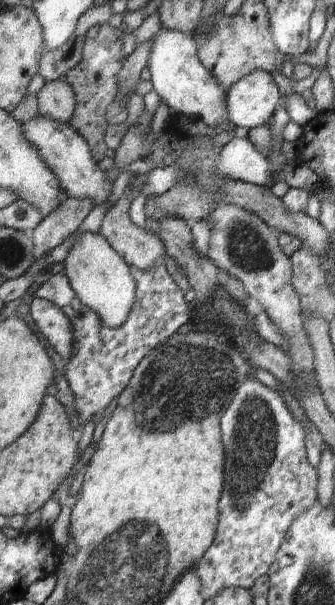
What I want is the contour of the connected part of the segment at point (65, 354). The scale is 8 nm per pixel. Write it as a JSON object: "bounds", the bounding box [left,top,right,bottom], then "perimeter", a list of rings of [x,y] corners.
{"bounds":[30,297,72,360],"perimeter":[[[36,297],[30,305],[30,318],[38,326],[45,344],[52,346],[58,355],[68,360],[72,354],[72,324],[50,300]]]}

